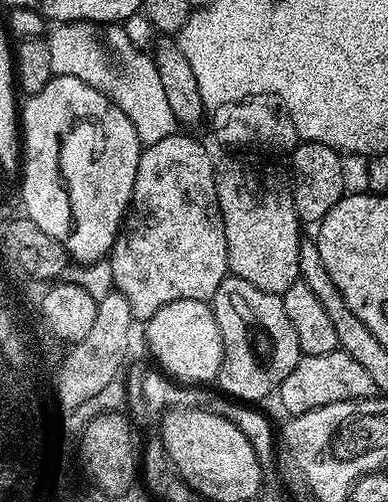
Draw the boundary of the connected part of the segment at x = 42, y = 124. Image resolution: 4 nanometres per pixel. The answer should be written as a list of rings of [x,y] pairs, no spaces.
[[[54,76],[53,79],[47,82],[47,86],[43,86],[43,90],[39,90],[34,96],[28,97],[24,101],[23,107],[19,112],[20,129],[26,130],[53,130],[53,134],[57,136],[57,186],[61,188],[65,200],[67,200],[67,232],[53,232],[49,236],[55,238],[65,248],[66,253],[70,257],[73,256],[81,264],[89,264],[92,260],[104,261],[109,253],[113,251],[113,244],[117,240],[118,231],[125,219],[125,214],[129,206],[129,199],[133,197],[133,187],[135,186],[135,174],[139,166],[139,158],[143,151],[143,145],[140,138],[135,134],[135,126],[131,122],[131,118],[127,118],[127,114],[123,114],[123,110],[119,110],[119,106],[115,106],[113,101],[108,96],[104,96],[99,90],[95,90],[95,86],[91,86],[87,82],[83,82],[74,76]]]

